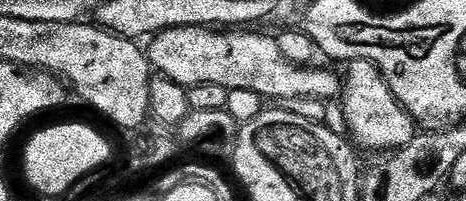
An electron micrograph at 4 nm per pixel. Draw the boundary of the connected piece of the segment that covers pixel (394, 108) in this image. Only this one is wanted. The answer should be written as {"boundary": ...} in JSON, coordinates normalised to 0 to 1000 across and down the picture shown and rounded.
{"boundary":[[[758,299],[747,313],[745,368],[736,398],[732,512],[736,577],[753,657],[760,711],[783,746],[811,756],[850,751],[865,721],[878,721],[895,672],[893,597],[863,532],[815,348],[785,299]]]}

